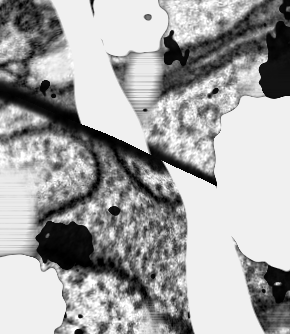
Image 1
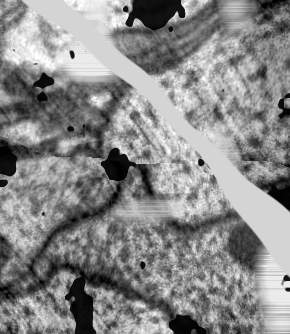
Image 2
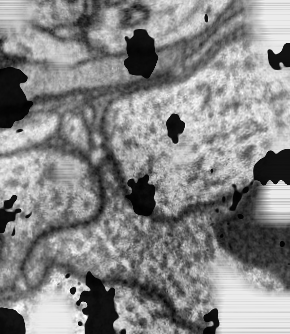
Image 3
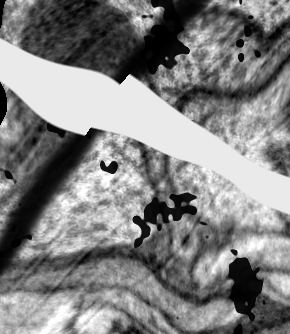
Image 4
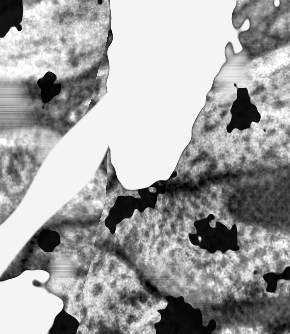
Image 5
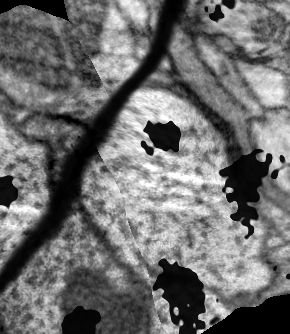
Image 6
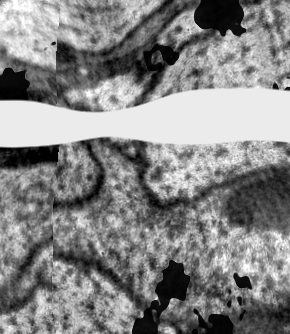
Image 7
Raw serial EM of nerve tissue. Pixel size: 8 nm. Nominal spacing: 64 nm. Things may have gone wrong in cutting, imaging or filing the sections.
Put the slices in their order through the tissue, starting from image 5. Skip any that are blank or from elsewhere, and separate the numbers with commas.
5, 7, 2, 1, 3, 4, 6

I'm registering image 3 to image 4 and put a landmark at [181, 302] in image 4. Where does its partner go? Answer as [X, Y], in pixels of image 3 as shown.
[54, 90]

